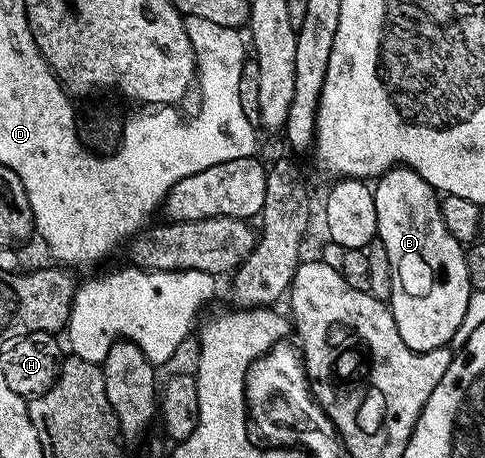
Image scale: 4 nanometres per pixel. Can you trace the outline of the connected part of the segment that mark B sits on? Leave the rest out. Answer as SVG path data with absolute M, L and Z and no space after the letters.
M394 167L387 172L382 173L376 178L375 184L372 186L373 198L375 199L375 219L377 220L377 237L383 243L383 247L387 247L387 259L393 268L393 290L387 302L393 311L395 319L395 327L399 327L399 335L403 339L403 343L407 343L407 347L411 347L411 351L416 353L426 353L427 351L435 351L436 349L446 348L450 344L449 340L455 338L461 332L461 324L463 323L463 315L467 315L467 303L469 302L469 280L467 279L467 263L465 262L465 249L457 240L455 235L451 235L451 231L447 231L447 223L443 223L443 215L441 214L441 202L437 190L431 188L427 183L427 179L420 177L414 169L406 169L404 167Z

